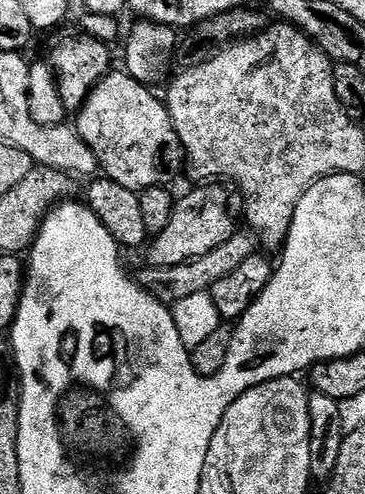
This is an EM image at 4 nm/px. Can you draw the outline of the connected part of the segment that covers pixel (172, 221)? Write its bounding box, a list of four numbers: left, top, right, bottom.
[151,187,233,267]

